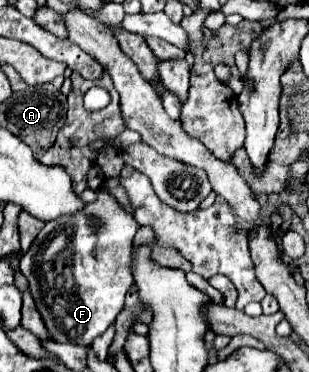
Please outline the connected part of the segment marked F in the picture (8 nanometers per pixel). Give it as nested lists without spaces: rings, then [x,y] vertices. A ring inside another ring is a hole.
[[[96,192],[98,200],[86,204],[82,212],[48,222],[34,238],[28,252],[22,254],[18,264],[20,272],[28,280],[36,308],[54,342],[84,346],[92,344],[96,336],[114,324],[132,286],[128,268],[130,248],[140,226],[108,192]],[[88,216],[94,216],[102,226],[92,228]],[[58,236],[66,236],[60,250],[56,244]]]

